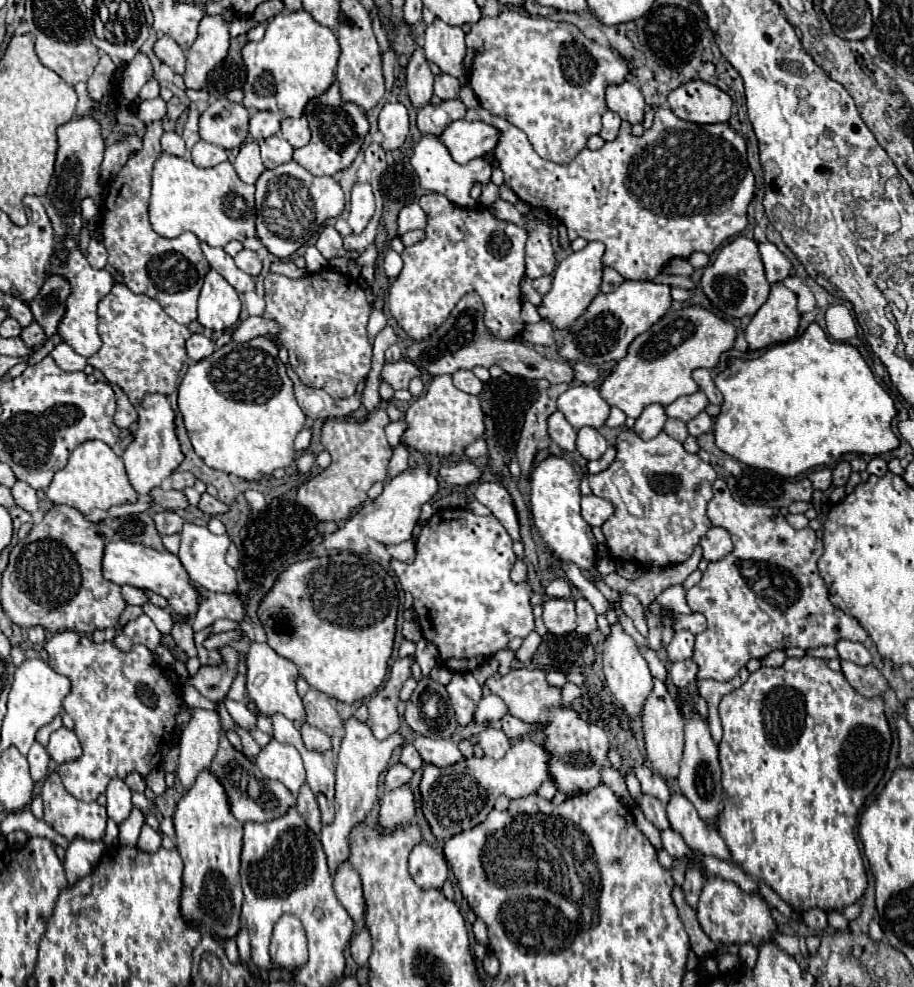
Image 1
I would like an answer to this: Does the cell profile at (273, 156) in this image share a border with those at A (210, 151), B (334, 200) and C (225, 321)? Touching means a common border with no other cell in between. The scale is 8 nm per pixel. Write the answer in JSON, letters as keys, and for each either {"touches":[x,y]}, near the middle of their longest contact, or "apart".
{"A":"apart","B":{"touches":[279,165]},"C":"apart"}

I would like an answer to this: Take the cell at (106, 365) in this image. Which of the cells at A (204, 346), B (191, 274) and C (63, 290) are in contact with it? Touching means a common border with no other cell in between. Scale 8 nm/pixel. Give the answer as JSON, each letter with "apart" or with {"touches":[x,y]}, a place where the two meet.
{"A":{"touches":[185,348]},"B":{"touches":[155,301]},"C":"apart"}

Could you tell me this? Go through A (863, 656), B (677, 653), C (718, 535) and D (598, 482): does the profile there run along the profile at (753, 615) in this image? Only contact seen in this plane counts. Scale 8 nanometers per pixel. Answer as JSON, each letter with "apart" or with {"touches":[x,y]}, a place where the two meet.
{"A":{"touches":[851,641]},"B":{"touches":[693,646]},"C":{"touches":[731,541]},"D":{"touches":[708,501]}}

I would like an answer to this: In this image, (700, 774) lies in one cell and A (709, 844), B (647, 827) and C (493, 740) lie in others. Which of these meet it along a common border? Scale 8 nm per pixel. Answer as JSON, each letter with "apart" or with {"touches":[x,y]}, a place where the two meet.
{"A":{"touches":[695,808]},"B":"apart","C":"apart"}

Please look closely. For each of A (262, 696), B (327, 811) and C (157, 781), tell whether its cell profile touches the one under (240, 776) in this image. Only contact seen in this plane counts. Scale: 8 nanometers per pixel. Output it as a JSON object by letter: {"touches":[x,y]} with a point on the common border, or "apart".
{"A":"apart","B":"apart","C":"apart"}

